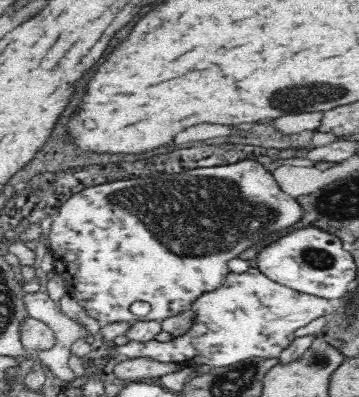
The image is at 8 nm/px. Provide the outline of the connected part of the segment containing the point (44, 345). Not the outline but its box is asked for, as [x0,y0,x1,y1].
[21,317,56,352]

